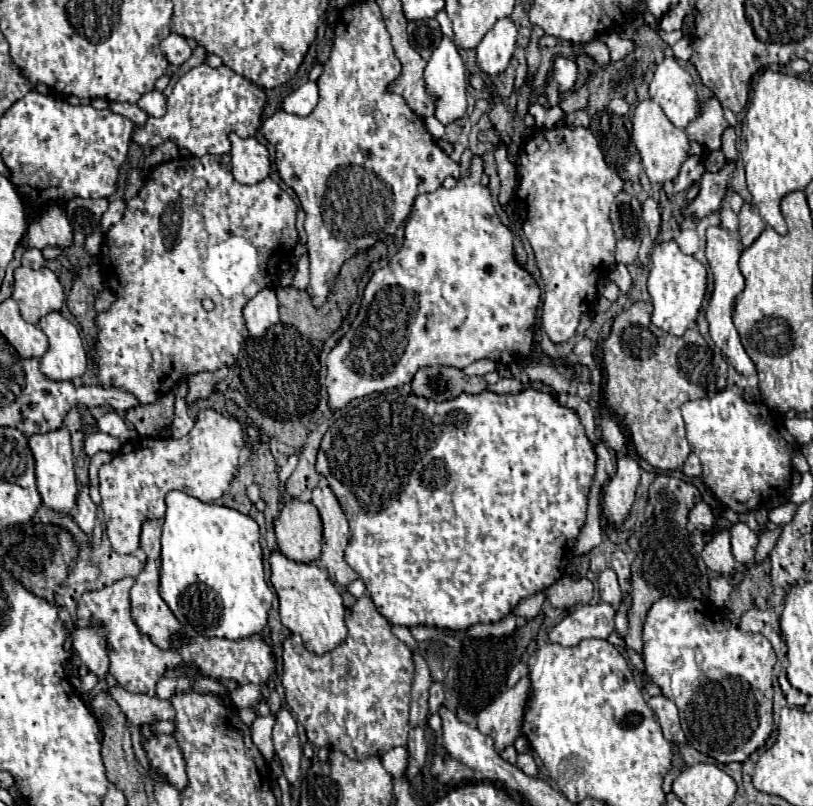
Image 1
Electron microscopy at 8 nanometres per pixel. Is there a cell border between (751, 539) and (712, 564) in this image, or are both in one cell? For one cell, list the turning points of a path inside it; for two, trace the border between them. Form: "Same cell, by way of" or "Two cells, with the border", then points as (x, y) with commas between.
Two cells, with the border (728, 527), (729, 532), (731, 533), (731, 548), (733, 556), (735, 557), (736, 563), (738, 565)

